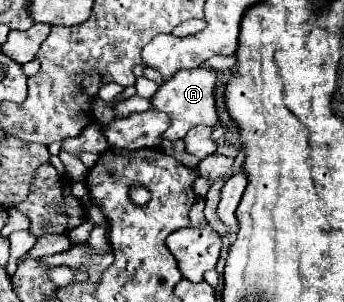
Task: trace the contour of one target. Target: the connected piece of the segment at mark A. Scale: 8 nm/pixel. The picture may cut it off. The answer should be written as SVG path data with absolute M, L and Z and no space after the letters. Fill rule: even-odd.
M196 67L196 69L178 71L178 75L174 75L168 83L160 85L156 95L152 97L152 107L156 111L164 111L172 119L172 125L166 129L164 139L170 141L184 139L184 135L196 125L218 125L220 119L218 119L216 99L214 99L216 81L218 81L218 73L214 69Z

